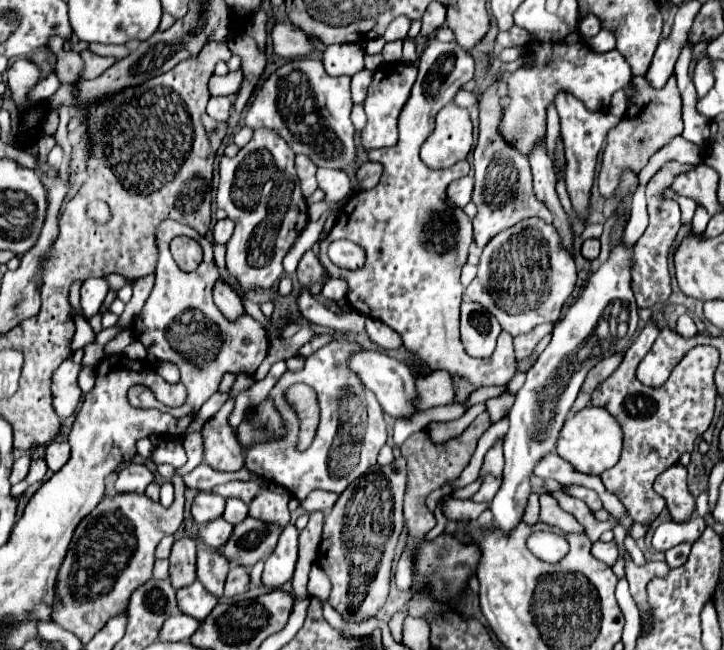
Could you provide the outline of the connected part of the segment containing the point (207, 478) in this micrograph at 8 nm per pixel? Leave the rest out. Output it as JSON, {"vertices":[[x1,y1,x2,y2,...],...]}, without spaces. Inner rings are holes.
{"vertices":[[198,465,192,473,184,475,186,487,196,489,196,491,212,491,212,487,216,487,220,483,234,481,234,479,246,481,246,479,252,479,252,475,250,475,250,471,246,471,246,467,242,467,236,473,222,473,222,471,210,469,208,465]]}

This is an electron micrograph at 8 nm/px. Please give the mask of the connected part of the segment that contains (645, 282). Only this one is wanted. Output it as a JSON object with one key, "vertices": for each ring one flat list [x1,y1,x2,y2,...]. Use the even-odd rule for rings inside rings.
{"vertices":[[668,161,660,167,660,171,654,173,654,177,648,181,646,187,646,201,648,201,648,215,650,215,650,225,644,231,644,235,638,239,634,245,634,261,632,262,632,280,631,287,634,292,638,309,652,307,654,303,664,303,670,293,670,271,668,271,668,255,672,251,672,243,676,239,676,233,680,229,680,207,675,201,662,201,658,193,670,185,678,175,694,169,696,165,682,165,678,161]]}

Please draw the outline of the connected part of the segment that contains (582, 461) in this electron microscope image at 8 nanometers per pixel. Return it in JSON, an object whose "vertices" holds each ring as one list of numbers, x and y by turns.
{"vertices":[[584,407,582,411,566,419,556,443,556,453,562,459,570,461,576,471,590,475,602,475,602,471,614,467,614,463,618,463,620,459,620,449,622,449,622,429,618,421,614,421,612,415,608,415,608,411,602,407]]}

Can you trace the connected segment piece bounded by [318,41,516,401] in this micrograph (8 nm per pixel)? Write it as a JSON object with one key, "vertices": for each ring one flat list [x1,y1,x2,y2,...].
{"vertices":[[432,41,418,63,418,79,412,87,410,99,406,101,406,107,402,107,400,117,398,117,398,133,400,141,394,147,388,149,374,149,368,155,368,161,378,161,384,171,378,181,378,185,370,191,358,191,354,193,340,209,336,217,336,225,328,233,326,241,320,243,320,263,324,265,326,273,330,267,328,259,328,245,336,239,350,239,366,249,366,265,356,271,342,269,340,277,348,281,348,303,352,309,360,311,366,317,380,319,388,327,392,327,396,333,400,333,404,345,408,347,410,353,414,353,422,365,428,369,446,369,450,371,454,385,456,385,456,401,464,401,470,391,482,387,482,385,504,385,508,383,510,377,514,377,516,371,516,359,514,359,514,347,512,347,512,335,502,331,498,337,498,347,492,357,488,359,474,359,464,351,464,345,460,341,460,331,458,331,458,309,460,309,460,299,464,293,464,287,460,283,460,269,466,263,468,257,468,245,472,243,472,221,464,215,462,209,446,203,446,187,470,171,468,161,458,161,450,169,430,169,422,163,420,159,420,147,422,141,430,135,432,123,436,113,448,105,458,89,468,83,474,75,474,59,468,51,464,51,456,41,450,43,440,43]]}

